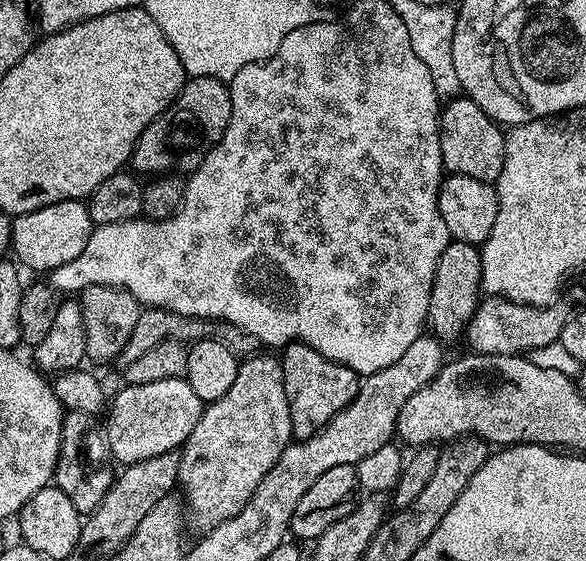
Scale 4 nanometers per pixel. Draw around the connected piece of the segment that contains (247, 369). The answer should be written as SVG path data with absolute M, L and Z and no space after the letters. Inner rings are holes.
M265 354L269 355L250 355L238 366L231 389L227 389L223 397L219 397L202 410L195 429L191 429L191 437L187 437L184 447L180 448L177 482L182 488L185 486L183 507L187 512L188 522L190 519L201 533L208 533L223 521L239 514L243 505L251 501L263 477L273 468L275 461L279 461L279 457L293 439L281 361L276 354Z

